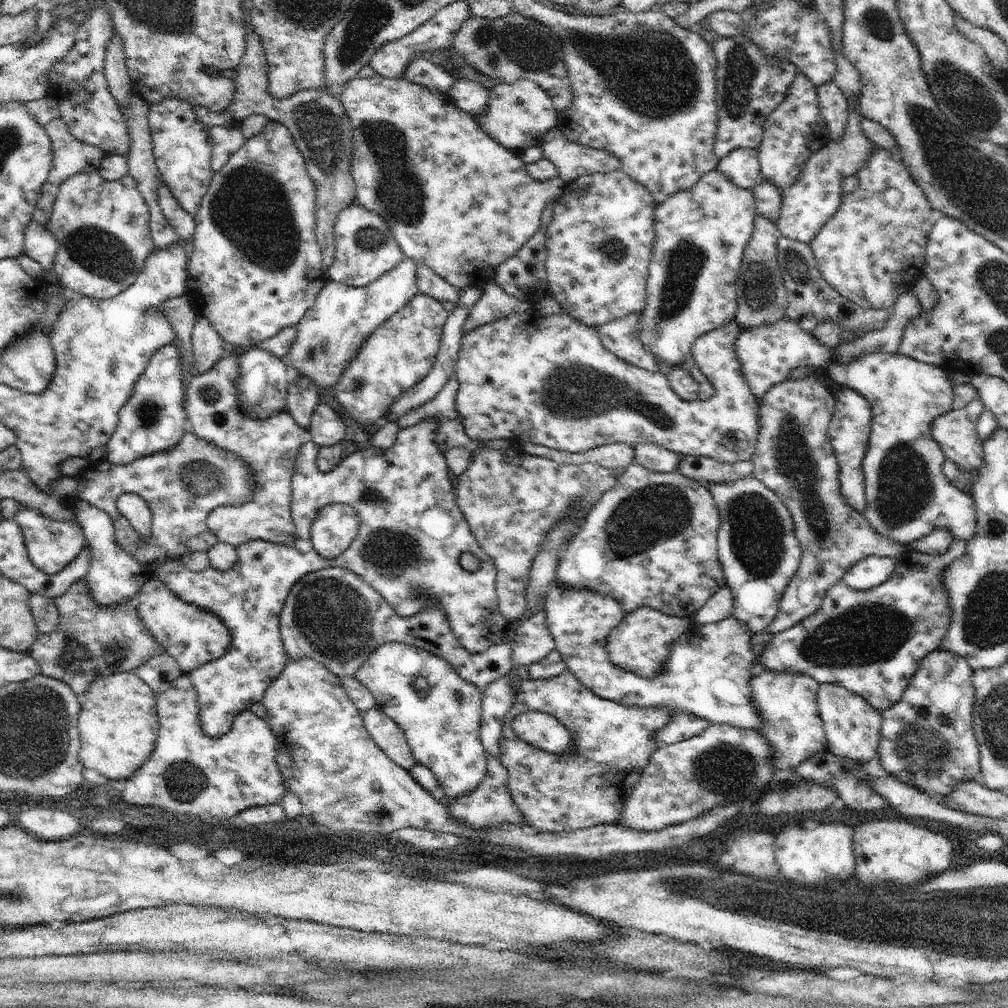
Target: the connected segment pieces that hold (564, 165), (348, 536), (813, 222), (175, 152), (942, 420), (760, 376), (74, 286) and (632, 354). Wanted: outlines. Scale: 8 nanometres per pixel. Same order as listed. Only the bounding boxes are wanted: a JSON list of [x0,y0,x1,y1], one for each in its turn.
[[540,126,621,183],[310,503,361,559],[775,110,877,244],[148,97,215,216],[933,398,985,471],[733,316,837,401],[47,171,155,299],[595,313,660,374]]

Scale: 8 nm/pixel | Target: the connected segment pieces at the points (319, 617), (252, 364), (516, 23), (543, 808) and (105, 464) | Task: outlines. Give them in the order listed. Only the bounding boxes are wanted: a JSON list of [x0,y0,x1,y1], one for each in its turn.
[[279,567,515,696],[237,345,290,418],[452,11,575,113],[500,669,676,833],[77,431,257,573]]

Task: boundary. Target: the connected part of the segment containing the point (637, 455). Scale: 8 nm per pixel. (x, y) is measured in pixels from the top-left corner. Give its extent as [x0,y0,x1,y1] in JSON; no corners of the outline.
[634,443,681,473]

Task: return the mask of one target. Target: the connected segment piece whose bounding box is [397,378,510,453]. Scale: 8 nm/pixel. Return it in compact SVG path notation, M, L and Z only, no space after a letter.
M452 378L448 382L444 383L444 386L439 390L439 393L436 396L433 396L426 404L419 406L417 409L408 411L398 422L397 425L400 429L404 427L411 427L420 424L422 421L432 422L436 420L438 423L437 431L435 432L436 444L438 448L445 453L451 448L465 448L473 453L477 448L488 447L491 449L506 450L510 448L510 440L508 439L496 439L495 441L479 441L479 440L470 440L468 435L464 432L462 422L459 419L458 411L456 410L455 398L458 394L459 382L458 379Z

